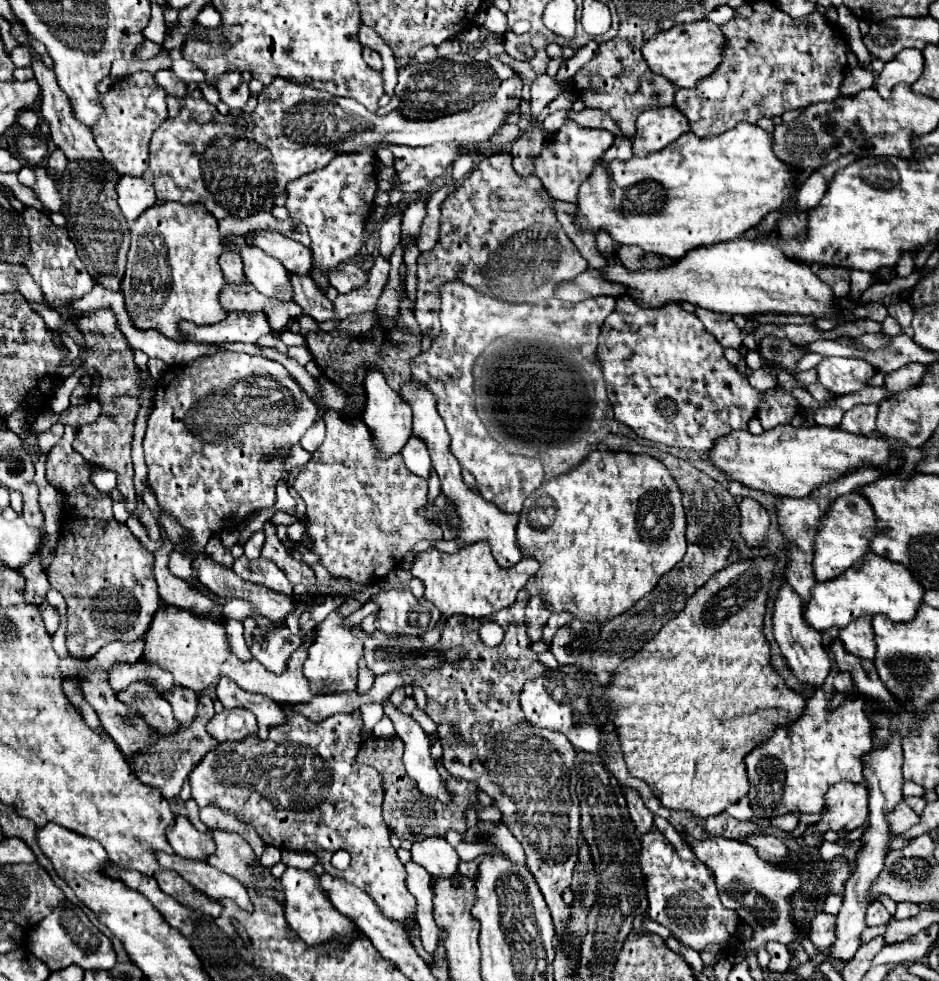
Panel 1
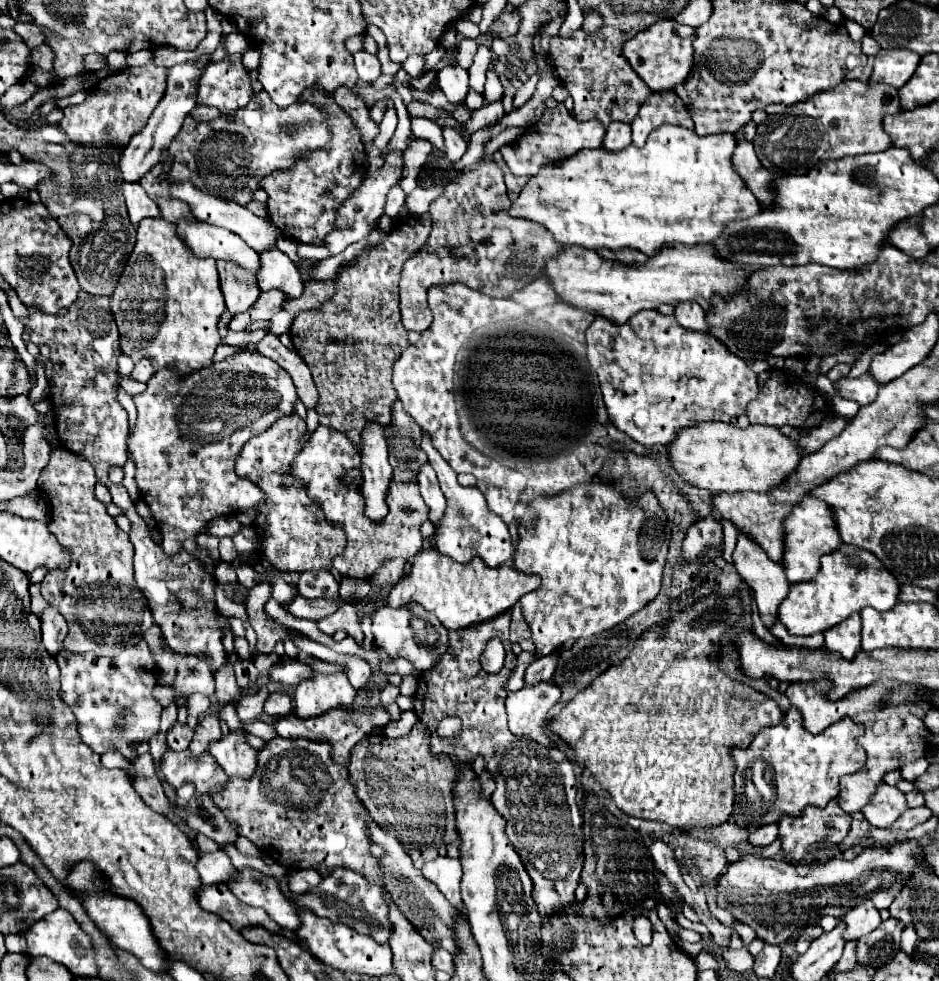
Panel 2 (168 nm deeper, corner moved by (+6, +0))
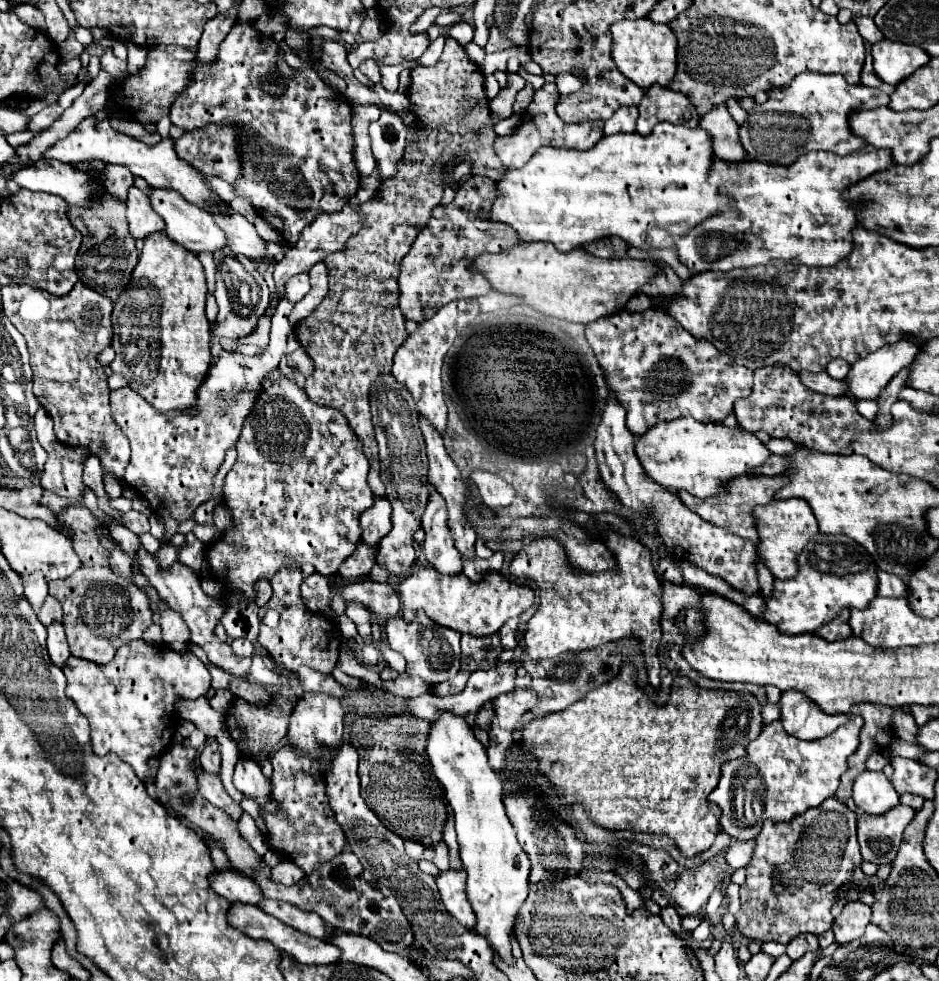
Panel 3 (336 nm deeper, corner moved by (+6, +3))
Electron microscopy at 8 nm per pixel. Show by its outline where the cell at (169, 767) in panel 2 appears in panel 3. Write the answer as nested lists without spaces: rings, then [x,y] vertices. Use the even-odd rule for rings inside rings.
[[[204,771],[198,773],[198,791],[202,797],[206,797],[214,807],[224,809],[224,813],[230,813],[230,819],[238,821],[244,815],[244,809],[240,803],[236,803],[222,787],[222,781],[218,775],[208,775]]]

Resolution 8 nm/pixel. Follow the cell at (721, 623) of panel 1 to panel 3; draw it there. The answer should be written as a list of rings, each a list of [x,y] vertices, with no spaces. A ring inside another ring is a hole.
[[[624,665],[620,675],[608,683],[602,683],[600,687],[596,687],[594,691],[590,691],[584,699],[572,703],[568,709],[564,711],[556,711],[556,713],[548,713],[544,717],[538,717],[530,723],[526,723],[522,727],[522,737],[520,737],[520,749],[524,755],[532,755],[538,761],[538,773],[542,773],[544,777],[550,779],[550,783],[556,787],[556,795],[560,799],[562,807],[580,803],[586,813],[588,819],[604,829],[614,829],[614,831],[624,831],[630,829],[634,833],[654,833],[654,835],[666,835],[672,839],[672,843],[680,849],[680,853],[686,859],[696,857],[698,853],[704,853],[706,849],[710,849],[710,845],[714,843],[714,837],[718,833],[718,817],[720,817],[720,807],[714,803],[708,803],[708,795],[714,791],[714,787],[720,781],[720,769],[726,761],[738,759],[746,753],[746,745],[756,739],[762,731],[762,715],[760,715],[760,703],[756,701],[754,695],[750,693],[708,693],[704,689],[700,689],[698,685],[690,683],[690,679],[682,677],[678,679],[678,683],[672,689],[670,701],[666,707],[658,707],[654,705],[644,689],[638,689],[634,683],[634,667],[632,665]]]

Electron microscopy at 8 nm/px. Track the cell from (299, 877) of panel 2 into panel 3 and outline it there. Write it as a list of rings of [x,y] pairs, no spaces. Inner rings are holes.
[[[280,861],[276,867],[272,867],[270,879],[282,883],[282,885],[294,885],[304,877],[304,871],[298,869],[298,865],[294,865],[292,861]]]

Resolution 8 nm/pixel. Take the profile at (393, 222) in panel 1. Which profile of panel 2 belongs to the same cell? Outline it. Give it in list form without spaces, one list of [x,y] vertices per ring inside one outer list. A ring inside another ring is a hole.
[[[396,186],[396,188],[392,188],[390,192],[388,192],[388,196],[386,196],[386,206],[384,206],[384,214],[386,216],[398,216],[398,212],[400,212],[400,208],[404,206],[404,192],[402,192],[402,188],[400,186]]]

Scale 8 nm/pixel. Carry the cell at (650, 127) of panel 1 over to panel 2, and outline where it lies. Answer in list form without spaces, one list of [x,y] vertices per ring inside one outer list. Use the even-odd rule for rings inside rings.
[[[654,92],[638,110],[632,122],[632,142],[644,146],[648,134],[662,124],[694,128],[686,104],[676,96],[676,92]]]

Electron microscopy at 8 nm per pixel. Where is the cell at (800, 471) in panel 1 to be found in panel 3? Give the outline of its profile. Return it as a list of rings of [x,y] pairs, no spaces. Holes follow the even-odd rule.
[[[692,417],[676,421],[660,421],[648,429],[634,445],[640,465],[652,481],[670,491],[688,491],[694,497],[710,497],[722,493],[724,483],[738,475],[748,475],[754,467],[762,465],[770,451],[750,431],[742,427],[724,427],[722,423],[700,423]]]

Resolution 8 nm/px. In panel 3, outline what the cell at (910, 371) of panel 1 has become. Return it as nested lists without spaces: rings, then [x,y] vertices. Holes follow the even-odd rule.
[[[802,371],[800,379],[802,379],[802,385],[806,385],[806,389],[810,389],[814,393],[838,397],[838,395],[844,395],[844,391],[846,391],[846,385],[838,379],[832,379],[826,371],[820,371],[820,373]]]

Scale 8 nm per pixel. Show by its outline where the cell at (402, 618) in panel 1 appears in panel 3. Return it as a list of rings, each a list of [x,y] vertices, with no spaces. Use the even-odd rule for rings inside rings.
[[[422,611],[412,623],[406,623],[402,617],[392,617],[386,627],[386,641],[390,649],[400,653],[406,659],[406,675],[422,677],[430,685],[452,679],[460,671],[460,633],[450,631],[442,625],[430,621]]]

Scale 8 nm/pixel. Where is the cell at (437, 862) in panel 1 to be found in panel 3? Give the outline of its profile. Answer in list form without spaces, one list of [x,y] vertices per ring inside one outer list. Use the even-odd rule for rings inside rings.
[[[444,871],[444,873],[440,873],[436,883],[438,883],[438,889],[440,889],[440,897],[442,897],[444,909],[456,921],[460,921],[462,927],[474,931],[474,911],[470,909],[470,901],[466,901],[466,873],[464,871]]]

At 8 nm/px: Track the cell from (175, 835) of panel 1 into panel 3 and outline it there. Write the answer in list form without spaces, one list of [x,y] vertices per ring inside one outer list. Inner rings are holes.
[[[220,871],[210,883],[212,889],[230,903],[260,905],[264,899],[264,893],[250,881],[250,877],[242,877],[238,871]]]

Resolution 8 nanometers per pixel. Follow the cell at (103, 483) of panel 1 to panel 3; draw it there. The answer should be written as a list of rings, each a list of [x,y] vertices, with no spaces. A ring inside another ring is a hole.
[[[104,473],[104,487],[106,487],[106,493],[114,499],[120,497],[124,491],[124,483],[120,479],[116,479],[112,473]]]

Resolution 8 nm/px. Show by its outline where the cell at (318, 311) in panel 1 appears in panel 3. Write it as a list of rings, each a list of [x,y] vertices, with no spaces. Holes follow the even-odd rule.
[[[230,209],[230,217],[218,217],[218,213],[210,213],[218,225],[226,231],[226,245],[234,253],[244,253],[252,261],[264,259],[264,239],[258,237],[252,223],[248,223],[242,215]]]

